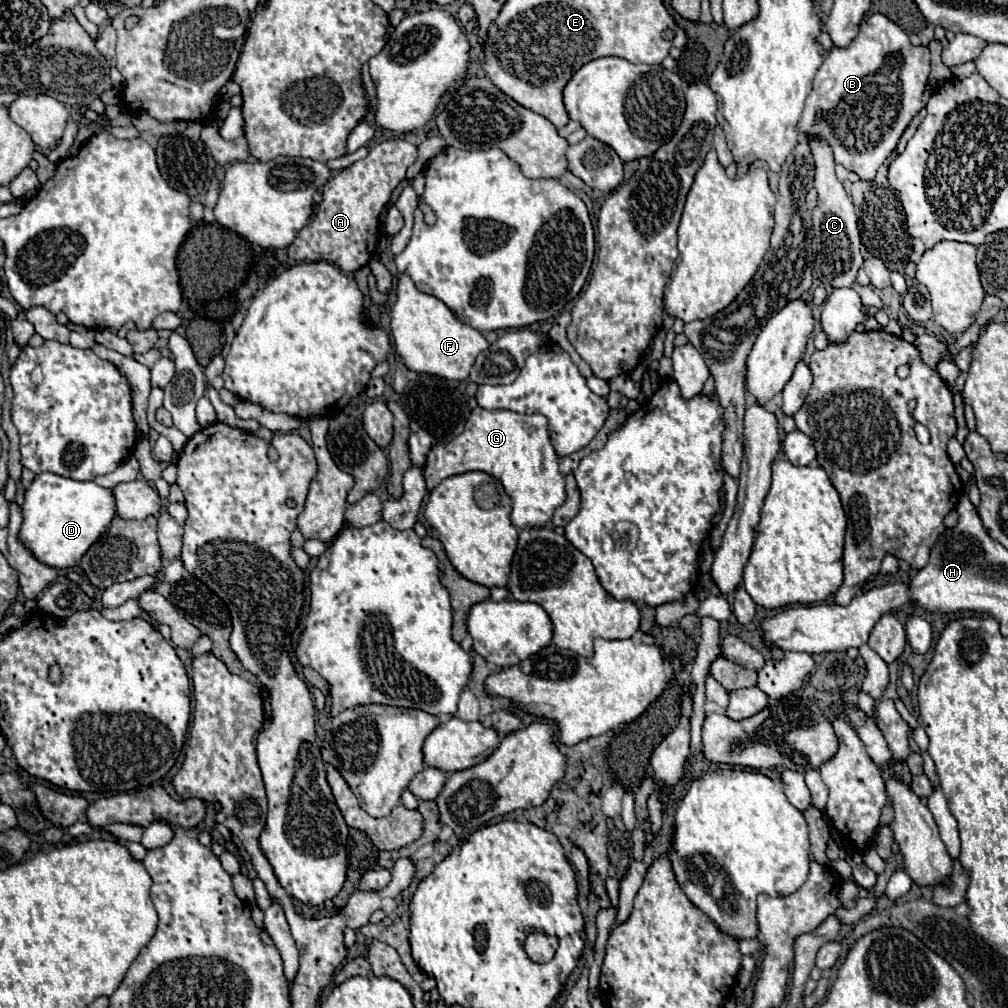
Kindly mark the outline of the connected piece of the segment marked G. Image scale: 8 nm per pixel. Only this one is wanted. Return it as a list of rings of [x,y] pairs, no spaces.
[[[476,408],[458,438],[436,444],[430,450],[422,470],[428,490],[436,488],[444,478],[462,472],[482,470],[496,476],[512,498],[512,524],[516,528],[546,526],[552,520],[554,510],[566,500],[564,476],[558,470],[558,454],[550,444],[548,418],[542,414]]]

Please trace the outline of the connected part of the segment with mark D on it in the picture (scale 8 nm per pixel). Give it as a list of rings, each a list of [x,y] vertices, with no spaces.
[[[52,472],[38,474],[24,496],[24,524],[20,540],[32,550],[32,554],[52,568],[72,568],[80,562],[84,552],[108,530],[116,514],[116,500],[110,488],[96,482],[80,482]]]

